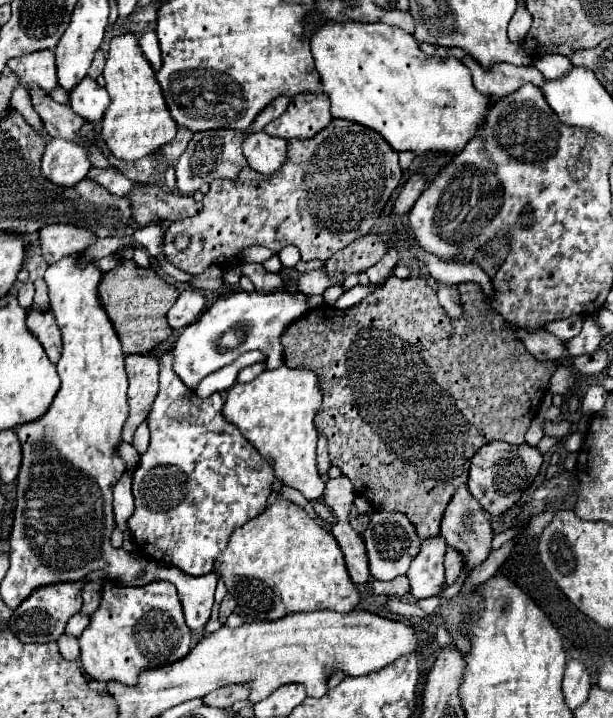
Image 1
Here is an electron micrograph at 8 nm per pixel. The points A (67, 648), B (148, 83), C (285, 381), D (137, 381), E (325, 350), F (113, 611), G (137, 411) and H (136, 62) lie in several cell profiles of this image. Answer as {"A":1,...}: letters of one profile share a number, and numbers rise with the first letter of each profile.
{"A":1,"B":2,"C":3,"D":4,"E":5,"F":6,"G":4,"H":2}

